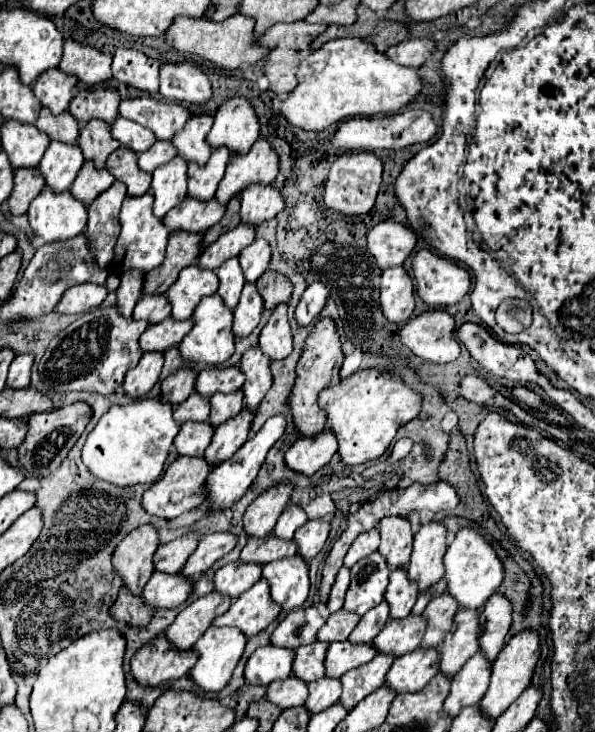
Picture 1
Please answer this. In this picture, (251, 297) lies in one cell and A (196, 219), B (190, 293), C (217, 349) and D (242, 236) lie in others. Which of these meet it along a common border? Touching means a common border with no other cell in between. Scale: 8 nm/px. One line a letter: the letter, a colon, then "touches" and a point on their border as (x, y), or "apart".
A: apart
B: apart
C: touches (231, 325)
D: apart

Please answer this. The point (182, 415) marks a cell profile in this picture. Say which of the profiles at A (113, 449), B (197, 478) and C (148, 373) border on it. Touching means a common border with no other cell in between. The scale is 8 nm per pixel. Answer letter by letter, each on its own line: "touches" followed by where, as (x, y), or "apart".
A: touches (173, 417)
B: apart
C: apart

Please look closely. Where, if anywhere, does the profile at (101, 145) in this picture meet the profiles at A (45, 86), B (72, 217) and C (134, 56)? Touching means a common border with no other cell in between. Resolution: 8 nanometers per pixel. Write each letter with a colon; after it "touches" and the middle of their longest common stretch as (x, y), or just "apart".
A: apart
B: apart
C: apart

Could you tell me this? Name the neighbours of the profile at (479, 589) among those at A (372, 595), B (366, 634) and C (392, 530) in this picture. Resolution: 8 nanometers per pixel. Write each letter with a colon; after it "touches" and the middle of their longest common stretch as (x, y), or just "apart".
A: apart
B: apart
C: apart

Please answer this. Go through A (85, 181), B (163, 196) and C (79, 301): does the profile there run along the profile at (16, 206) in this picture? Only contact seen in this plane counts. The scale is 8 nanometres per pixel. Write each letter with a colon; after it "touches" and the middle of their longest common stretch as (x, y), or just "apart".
A: apart
B: apart
C: apart

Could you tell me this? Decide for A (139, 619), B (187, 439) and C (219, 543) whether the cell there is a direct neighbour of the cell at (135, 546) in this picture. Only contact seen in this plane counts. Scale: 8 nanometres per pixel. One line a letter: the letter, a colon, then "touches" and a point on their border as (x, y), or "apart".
A: touches (129, 591)
B: apart
C: apart

